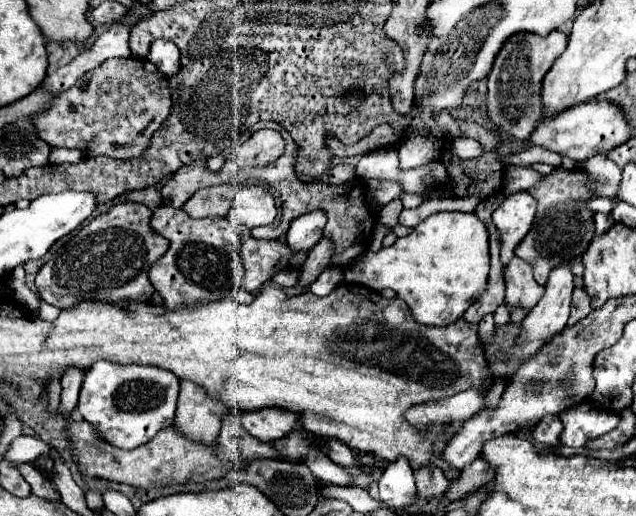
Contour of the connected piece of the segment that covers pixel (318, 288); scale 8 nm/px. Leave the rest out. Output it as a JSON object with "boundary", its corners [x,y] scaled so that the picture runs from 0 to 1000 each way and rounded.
{"boundary":[[[514,516],[505,531],[502,531],[502,539],[486,554],[486,562],[492,566],[492,570],[517,570],[527,554],[533,554],[539,547],[539,527],[536,527],[536,519],[530,519],[530,516]]]}

